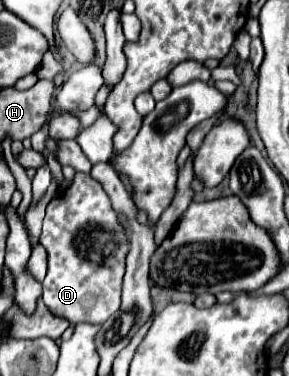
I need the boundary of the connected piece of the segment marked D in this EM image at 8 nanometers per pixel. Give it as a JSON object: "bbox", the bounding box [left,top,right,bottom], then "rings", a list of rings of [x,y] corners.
{"bbox":[41,172,129,324],"rings":[[[77,172],[73,184],[49,202],[41,244],[49,254],[43,302],[55,316],[71,324],[101,324],[117,312],[129,242],[125,228],[117,220],[117,212],[111,208],[109,196],[97,180]]]}

